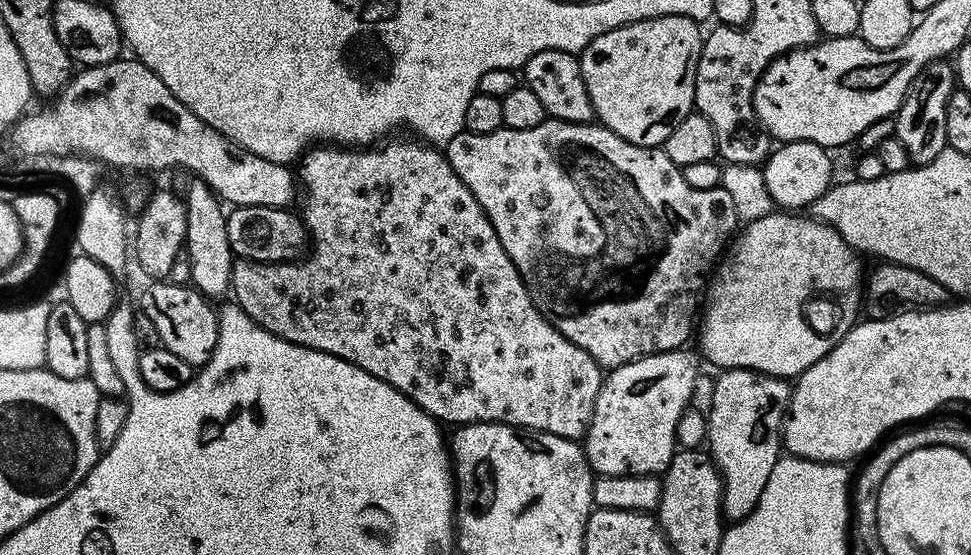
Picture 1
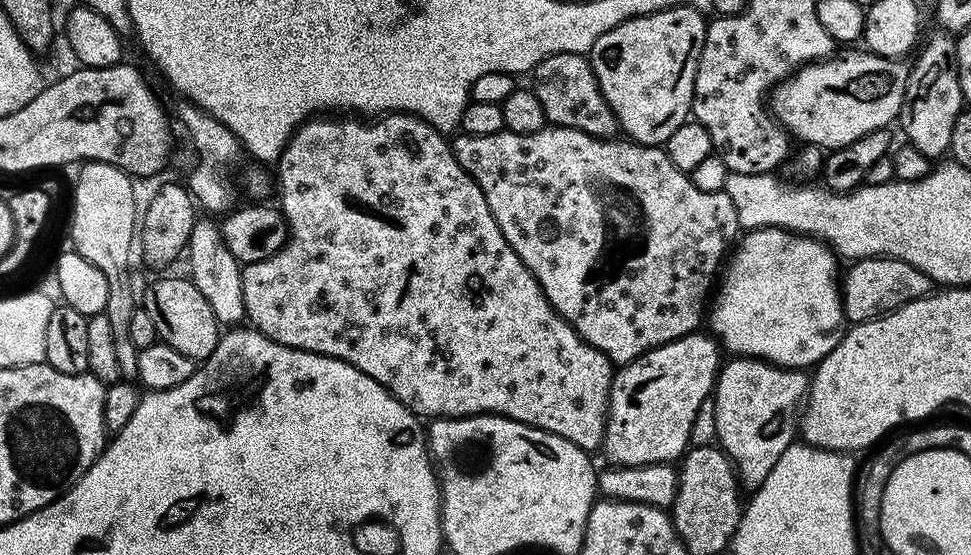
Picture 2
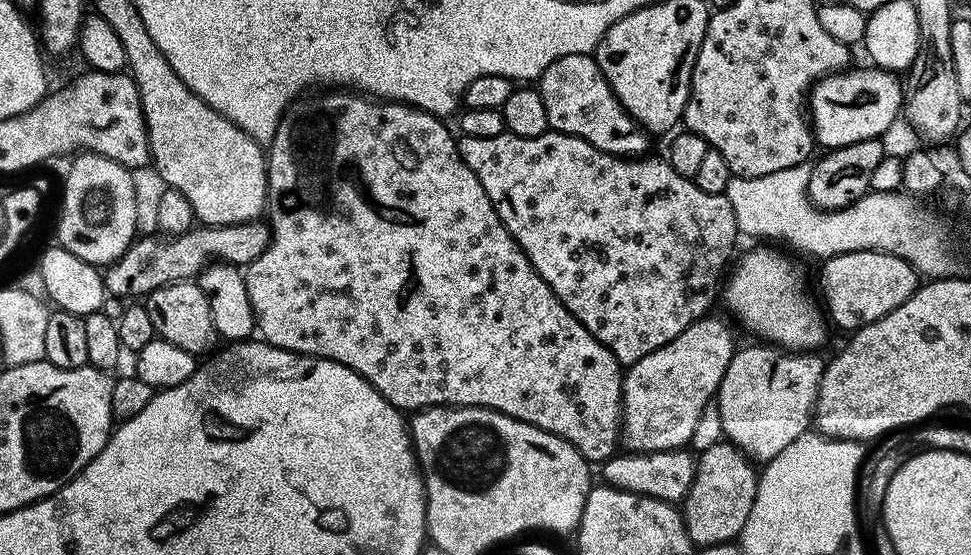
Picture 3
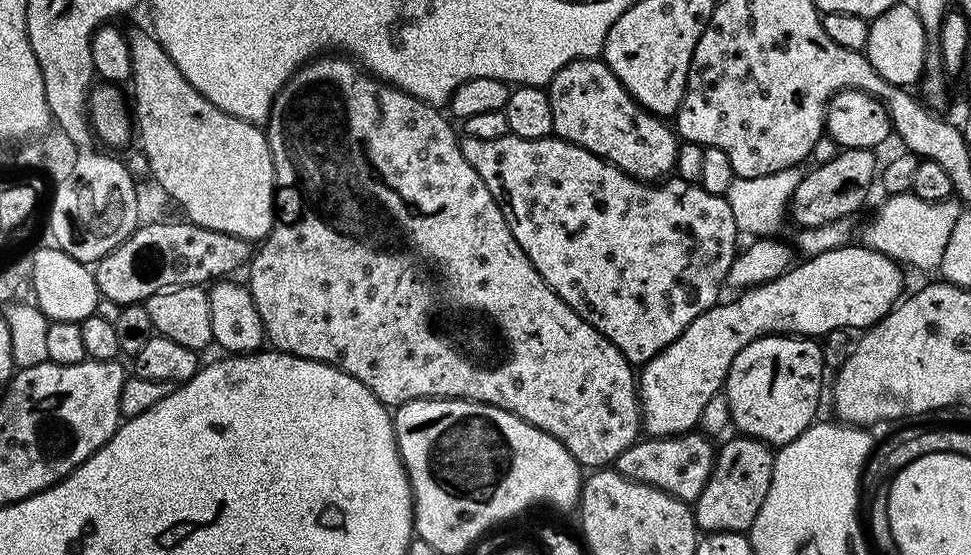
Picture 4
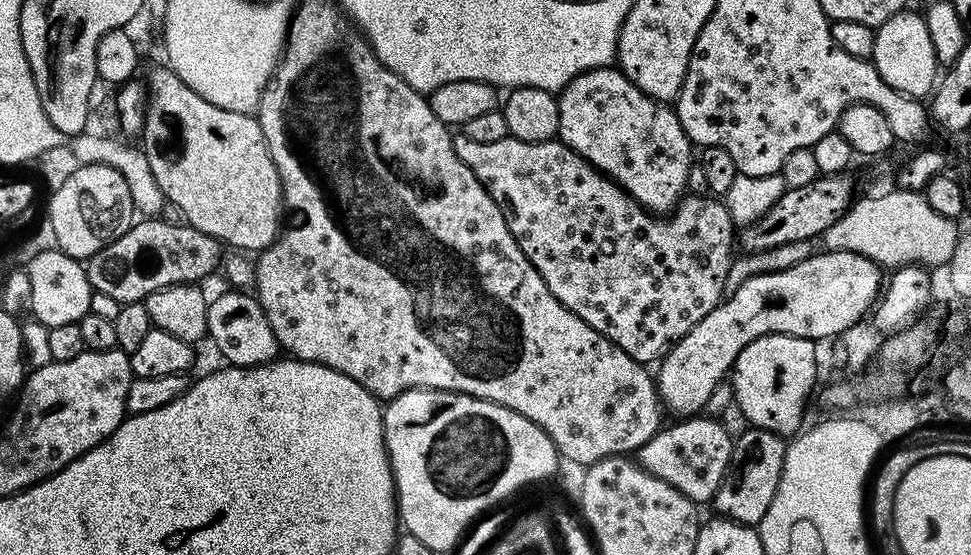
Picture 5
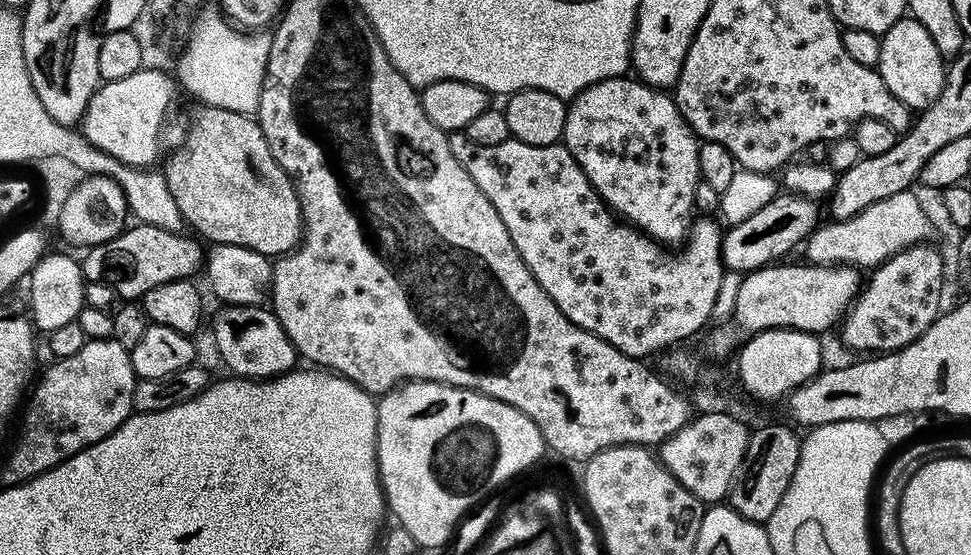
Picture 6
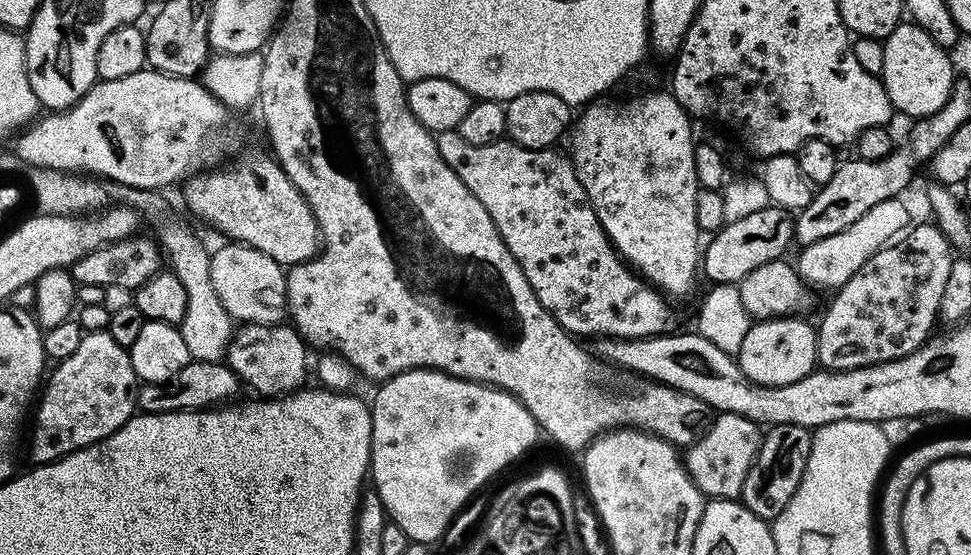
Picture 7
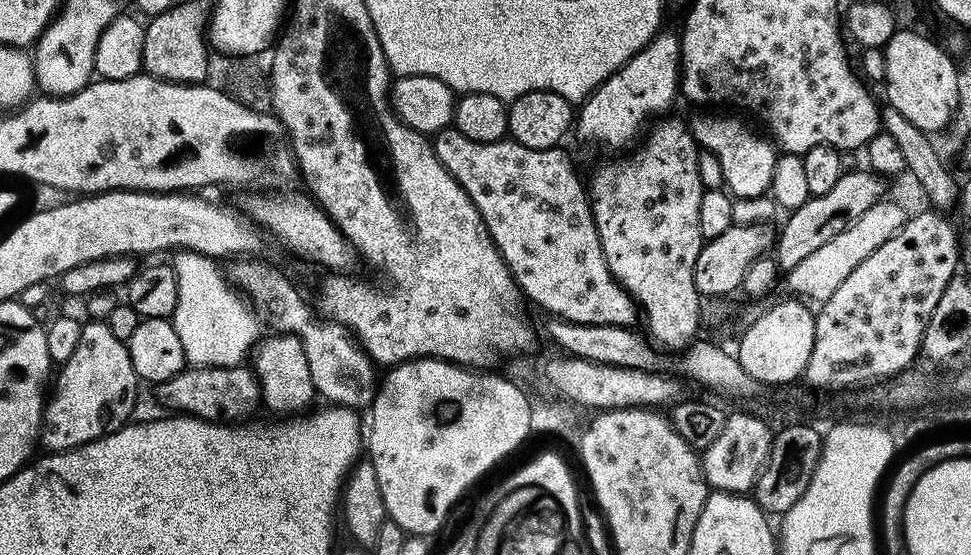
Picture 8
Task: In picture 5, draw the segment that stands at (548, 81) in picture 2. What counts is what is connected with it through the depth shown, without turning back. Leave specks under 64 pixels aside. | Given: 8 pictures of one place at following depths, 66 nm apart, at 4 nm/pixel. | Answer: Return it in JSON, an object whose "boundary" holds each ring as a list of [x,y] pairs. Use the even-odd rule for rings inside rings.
{"boundary":[[[609,66],[606,68],[595,68],[594,70],[586,70],[582,74],[578,74],[578,78],[574,78],[569,84],[558,93],[558,130],[559,141],[570,150],[574,150],[586,162],[590,162],[592,166],[610,177],[613,182],[623,190],[627,196],[634,198],[643,208],[648,209],[652,214],[668,214],[672,209],[680,203],[685,195],[688,186],[688,175],[690,174],[690,166],[694,163],[694,145],[692,139],[686,134],[686,130],[682,130],[682,122],[678,122],[675,107],[669,106],[667,103],[659,100],[651,100],[642,90],[638,90],[638,86],[634,86],[634,82],[630,82],[630,78],[626,78],[619,67]]]}

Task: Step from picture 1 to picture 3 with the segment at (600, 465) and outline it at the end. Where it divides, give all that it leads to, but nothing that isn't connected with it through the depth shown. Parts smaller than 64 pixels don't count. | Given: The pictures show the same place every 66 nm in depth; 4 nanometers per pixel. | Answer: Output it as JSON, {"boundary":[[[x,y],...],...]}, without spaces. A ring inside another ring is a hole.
{"boundary":[[[705,314],[695,320],[678,338],[666,346],[646,354],[638,362],[627,365],[623,373],[624,386],[620,390],[622,405],[622,444],[630,452],[653,452],[654,450],[674,450],[691,445],[692,435],[704,416],[704,407],[713,403],[716,391],[720,389],[726,366],[730,366],[732,353],[737,351],[738,343],[732,337],[733,325],[719,320],[713,314]]]}

